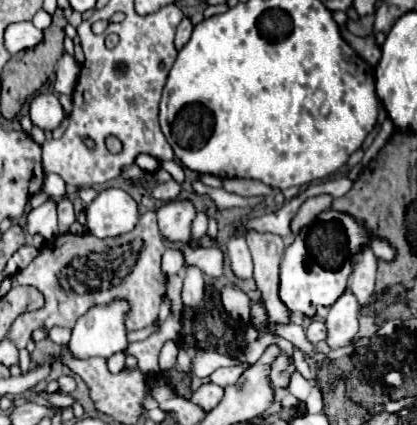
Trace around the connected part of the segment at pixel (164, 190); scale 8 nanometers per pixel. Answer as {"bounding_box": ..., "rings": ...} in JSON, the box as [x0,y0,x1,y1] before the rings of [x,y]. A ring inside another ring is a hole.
{"bounding_box":[152,180,180,202],"rings":[[[170,180],[170,182],[166,182],[166,184],[156,184],[156,186],[152,188],[152,196],[154,196],[156,200],[162,200],[162,202],[176,200],[176,198],[180,196],[180,184],[174,182],[174,180]]]}

